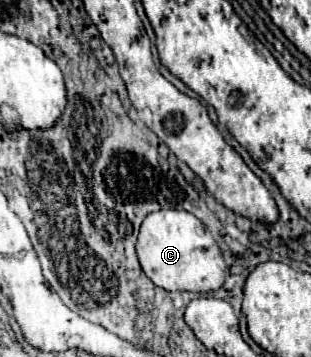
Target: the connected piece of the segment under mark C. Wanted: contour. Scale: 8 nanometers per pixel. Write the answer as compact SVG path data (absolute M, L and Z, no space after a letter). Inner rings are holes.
M183 209L155 211L145 217L137 237L137 255L145 275L165 291L217 291L225 281L227 265L207 227Z

